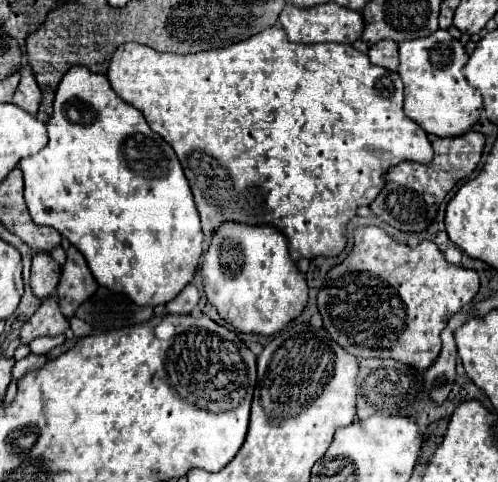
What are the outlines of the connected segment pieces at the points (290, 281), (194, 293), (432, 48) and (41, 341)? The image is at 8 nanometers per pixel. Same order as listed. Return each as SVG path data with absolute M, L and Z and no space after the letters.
M222 225L202 263L204 293L220 317L240 333L274 335L306 307L308 285L288 255L288 241L272 227Z
M188 285L174 301L166 305L166 309L168 313L174 313L174 315L188 315L194 311L198 301L200 301L200 291L194 285Z
M442 29L430 33L428 37L400 43L398 75L400 75L402 83L404 83L404 111L426 133L436 135L436 137L456 137L456 135L466 133L480 119L482 95L480 95L478 89L474 89L466 81L466 77L462 73L462 67L466 63L468 63L468 53L464 51L462 43L458 39L452 39L452 35L448 31L442 31Z
M56 335L56 337L38 337L36 341L30 343L32 353L48 353L52 351L56 345L62 345L66 341L64 335Z

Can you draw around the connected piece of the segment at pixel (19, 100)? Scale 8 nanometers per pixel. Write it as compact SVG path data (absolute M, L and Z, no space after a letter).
M26 75L20 79L20 85L14 93L14 105L18 105L20 109L28 111L30 115L36 115L38 111L38 105L40 105L40 99L42 99L42 91L34 79L34 75Z

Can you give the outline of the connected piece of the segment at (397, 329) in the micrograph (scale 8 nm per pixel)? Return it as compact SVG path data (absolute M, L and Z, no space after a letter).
M360 227L354 231L354 249L350 255L342 261L342 265L326 273L324 287L318 291L318 309L324 321L324 329L350 355L396 359L424 371L436 361L442 349L440 333L448 319L466 303L470 303L478 289L478 273L446 263L444 255L432 241L422 241L418 247L408 247L396 243L380 227Z

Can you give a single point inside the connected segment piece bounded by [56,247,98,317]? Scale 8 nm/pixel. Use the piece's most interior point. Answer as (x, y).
(77, 284)

